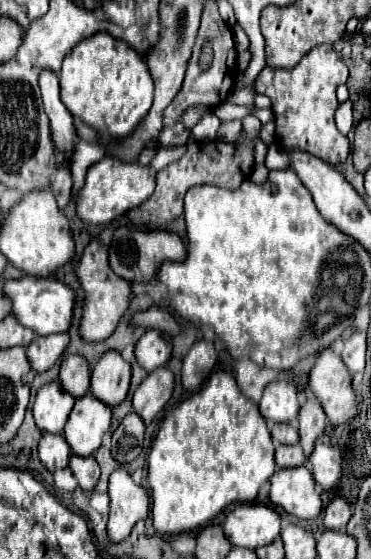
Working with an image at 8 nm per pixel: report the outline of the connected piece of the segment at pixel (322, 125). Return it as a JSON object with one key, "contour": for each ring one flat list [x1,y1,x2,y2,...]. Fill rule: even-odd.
{"contour":[[332,44,314,46,302,60,290,68,270,68,264,66,254,88,258,94,266,94,272,100,272,112,276,118,276,138,288,150,302,150,324,162,336,166,348,158,350,142,338,132,334,124,334,110,338,108,336,88,348,78,348,66,336,54]]}

